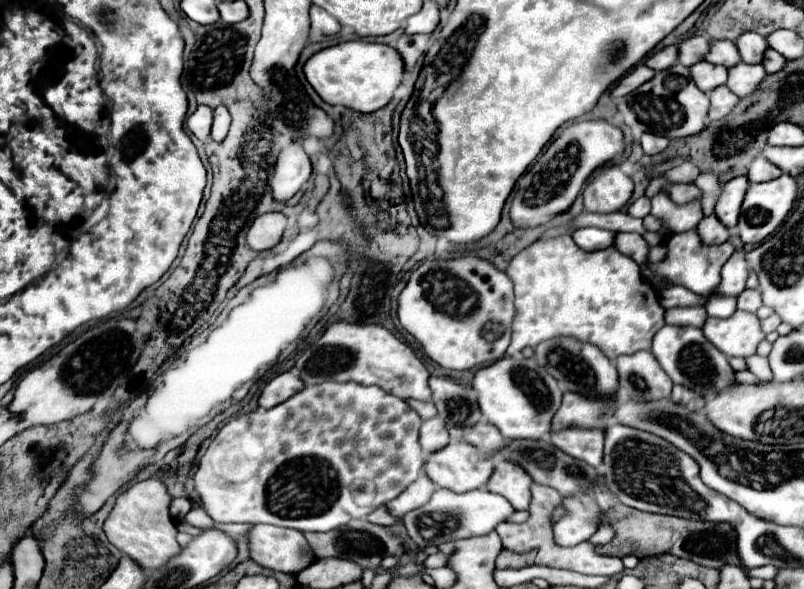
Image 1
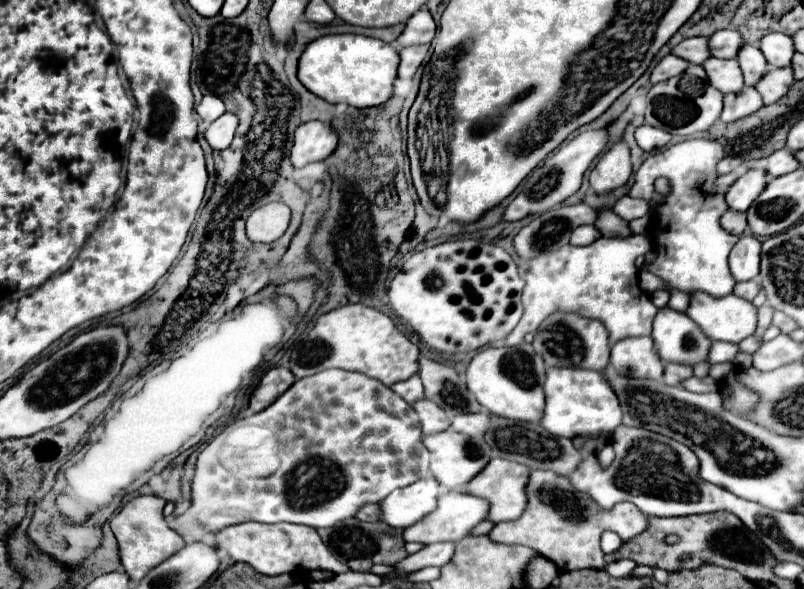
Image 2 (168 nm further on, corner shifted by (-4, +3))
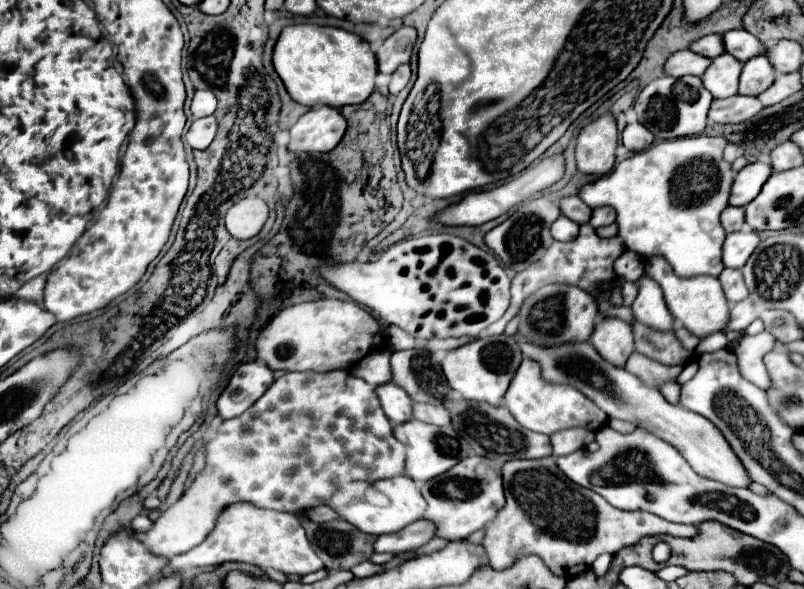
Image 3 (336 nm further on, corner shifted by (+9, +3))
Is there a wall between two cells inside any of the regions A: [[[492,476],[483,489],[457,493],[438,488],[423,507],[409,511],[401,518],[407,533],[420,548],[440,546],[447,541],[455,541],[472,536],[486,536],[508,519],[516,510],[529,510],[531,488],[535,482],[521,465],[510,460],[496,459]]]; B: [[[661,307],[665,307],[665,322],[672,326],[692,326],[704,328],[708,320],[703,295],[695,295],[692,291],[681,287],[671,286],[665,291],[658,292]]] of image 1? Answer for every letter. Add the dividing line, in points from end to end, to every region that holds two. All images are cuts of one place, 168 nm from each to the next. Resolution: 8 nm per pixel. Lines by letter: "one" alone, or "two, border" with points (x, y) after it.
A: two, border (486, 487), (492, 492), (501, 494), (517, 509)
B: two, border (703, 306), (675, 306), (667, 310)

